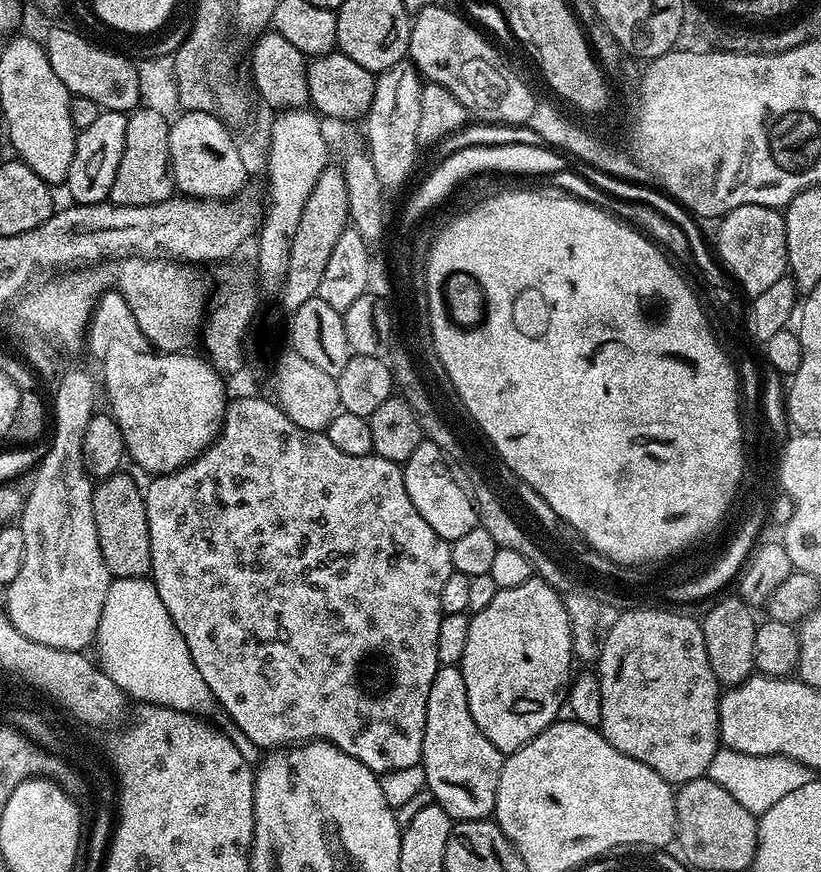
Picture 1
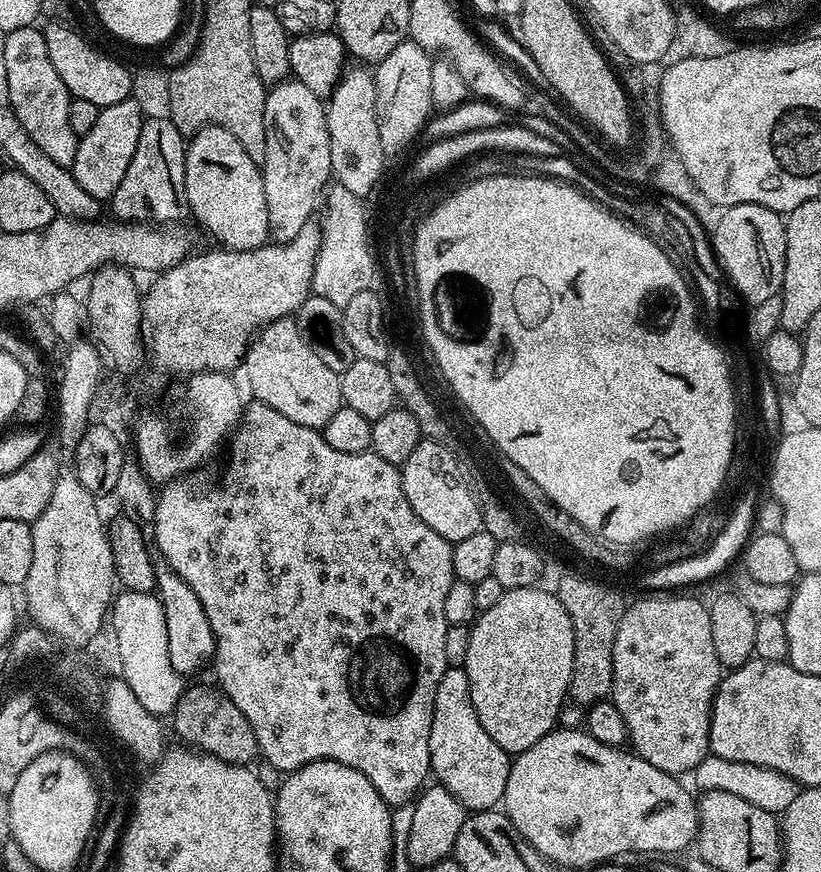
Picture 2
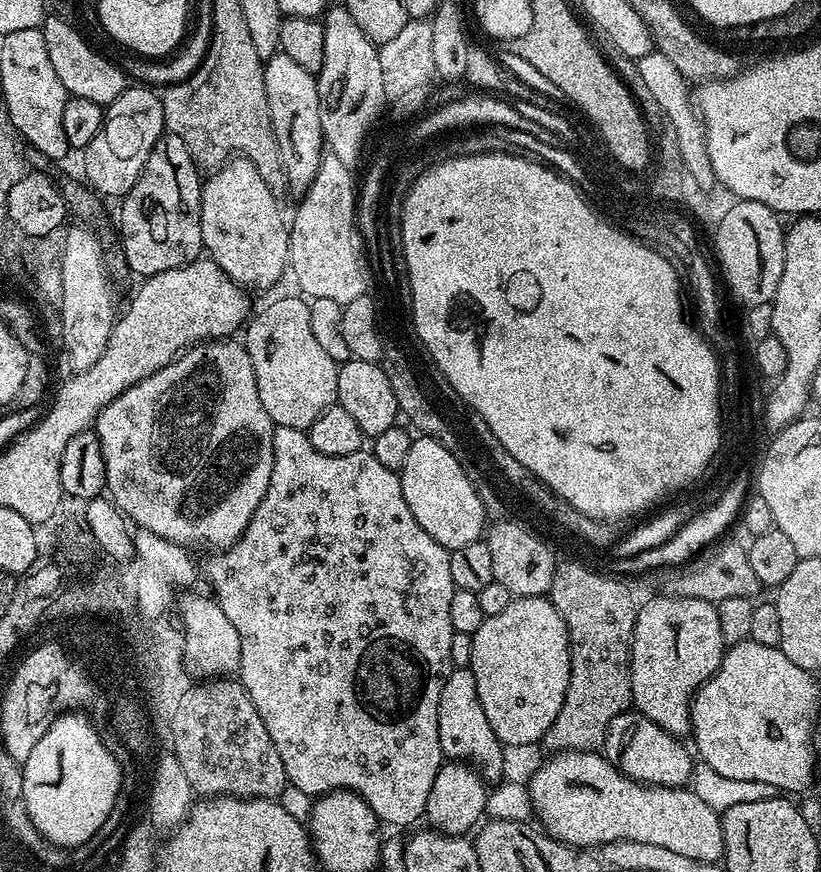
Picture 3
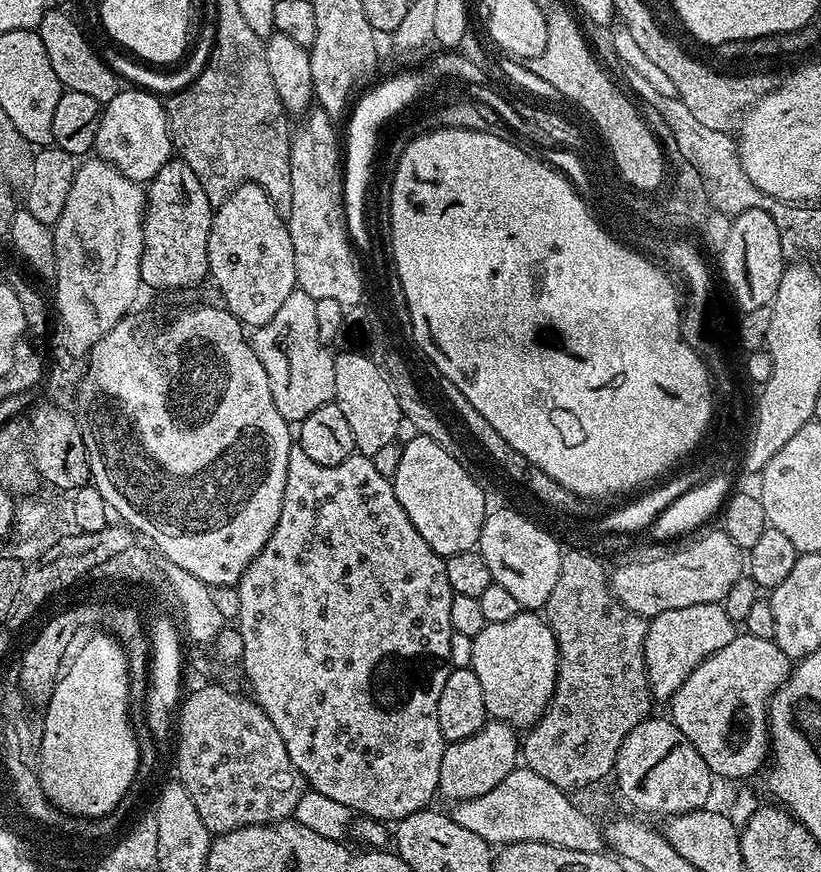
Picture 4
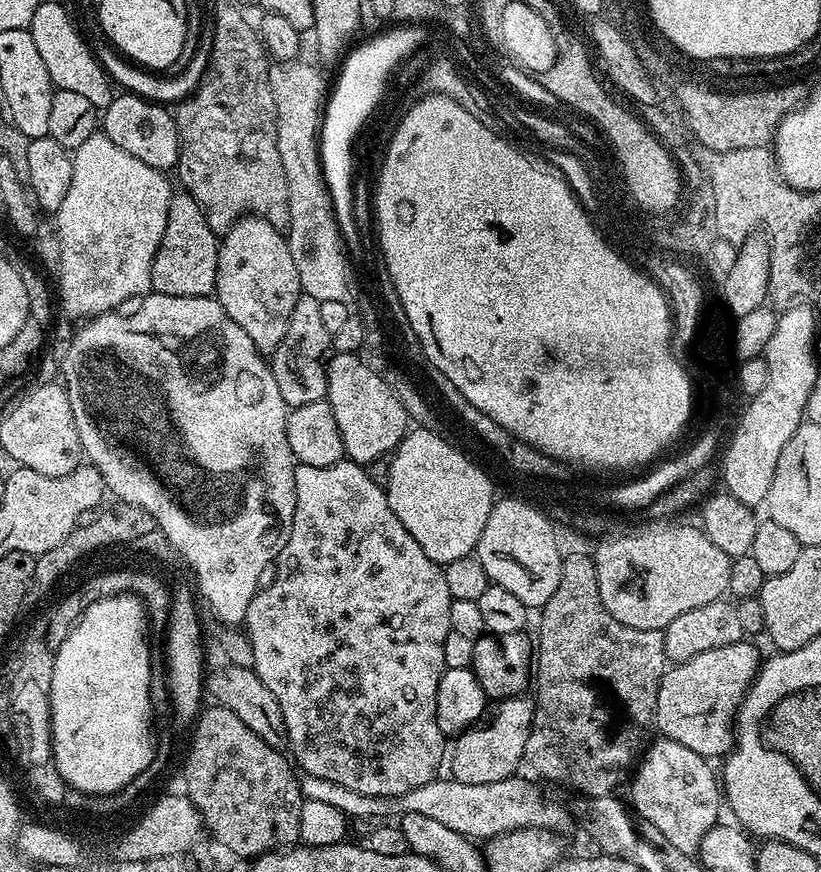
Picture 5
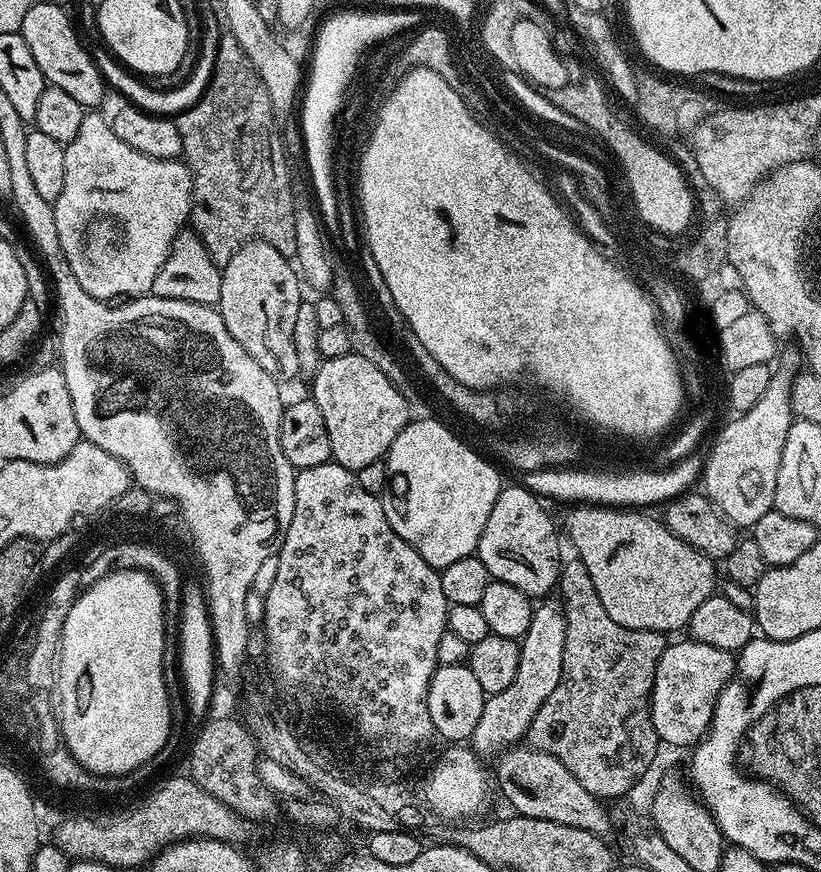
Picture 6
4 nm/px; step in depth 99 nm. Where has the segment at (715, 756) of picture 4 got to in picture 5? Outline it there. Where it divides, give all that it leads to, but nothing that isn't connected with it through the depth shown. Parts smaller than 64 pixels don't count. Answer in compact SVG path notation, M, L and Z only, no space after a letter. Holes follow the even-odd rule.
M747 639L730 646L718 646L694 658L673 663L660 679L655 727L666 740L690 746L705 758L723 758L732 751L736 713L748 693L748 685L760 671L762 655Z

